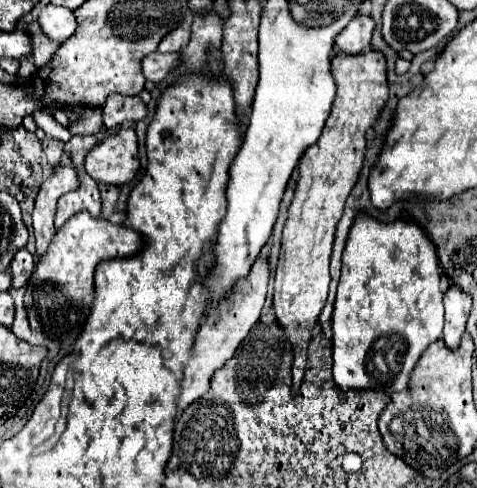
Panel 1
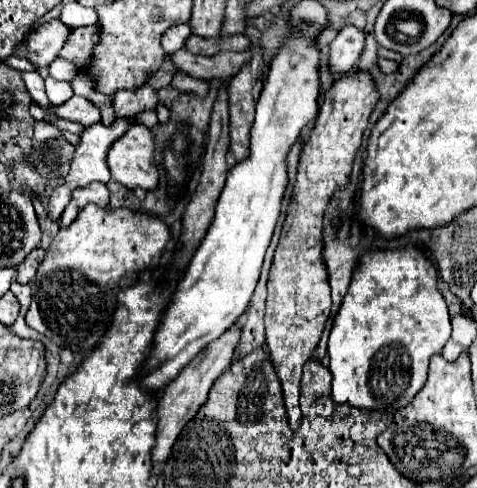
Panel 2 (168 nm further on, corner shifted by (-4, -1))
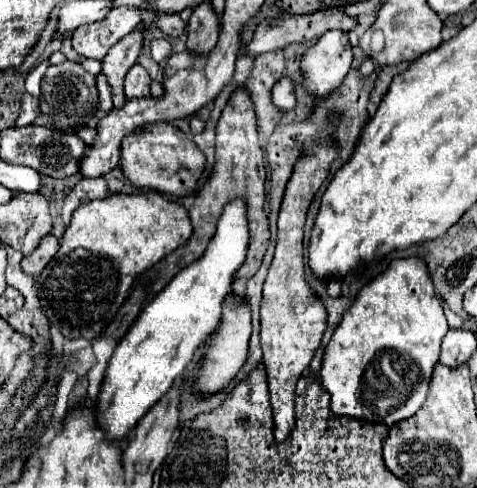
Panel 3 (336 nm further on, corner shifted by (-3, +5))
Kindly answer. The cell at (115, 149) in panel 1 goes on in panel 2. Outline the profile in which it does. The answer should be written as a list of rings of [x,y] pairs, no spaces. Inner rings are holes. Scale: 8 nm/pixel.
[[[135,124],[109,150],[107,162],[117,182],[127,188],[155,190],[159,170],[155,164],[153,132],[143,124]]]

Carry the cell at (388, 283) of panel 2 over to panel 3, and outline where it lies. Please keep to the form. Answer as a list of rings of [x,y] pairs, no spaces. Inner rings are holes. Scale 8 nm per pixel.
[[[400,258],[390,262],[382,274],[372,278],[356,294],[324,350],[320,382],[332,396],[332,414],[380,422],[386,426],[416,414],[426,400],[432,368],[440,356],[440,342],[448,330],[442,300],[434,290],[426,262],[422,258]]]

